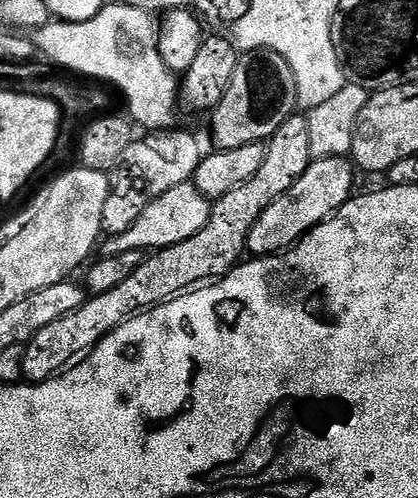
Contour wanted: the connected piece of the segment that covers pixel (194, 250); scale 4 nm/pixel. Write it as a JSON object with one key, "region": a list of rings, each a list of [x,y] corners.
{"region":[[[294,113],[283,121],[283,125],[279,125],[277,132],[265,143],[265,156],[259,173],[255,173],[251,181],[239,185],[239,189],[231,189],[227,197],[216,200],[207,225],[203,225],[195,237],[187,237],[187,241],[152,252],[142,261],[139,269],[135,269],[135,273],[131,273],[131,277],[127,277],[127,281],[121,282],[116,289],[86,298],[85,304],[75,309],[75,313],[67,313],[67,317],[59,317],[59,321],[39,329],[32,341],[24,344],[25,379],[29,383],[42,383],[70,371],[95,350],[107,333],[126,323],[131,316],[140,315],[150,307],[158,307],[169,299],[176,299],[206,281],[222,279],[242,262],[249,246],[251,229],[255,229],[255,221],[259,221],[265,210],[279,201],[279,197],[283,197],[283,193],[287,193],[287,189],[291,189],[303,173],[307,173],[313,160],[307,118],[304,114]]]}

